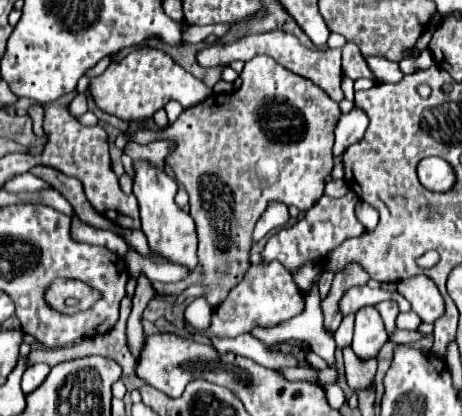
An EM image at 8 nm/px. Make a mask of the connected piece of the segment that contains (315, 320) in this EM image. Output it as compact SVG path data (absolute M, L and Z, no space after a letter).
M314 293L312 299L306 299L306 311L292 317L290 321L284 321L272 329L252 329L252 335L258 337L260 341L264 343L278 343L278 341L286 341L286 339L298 339L302 343L306 343L316 355L320 355L328 367L336 367L336 357L334 357L334 351L336 351L336 343L334 343L334 337L324 329L324 315L322 315L322 309L320 309L320 295Z

